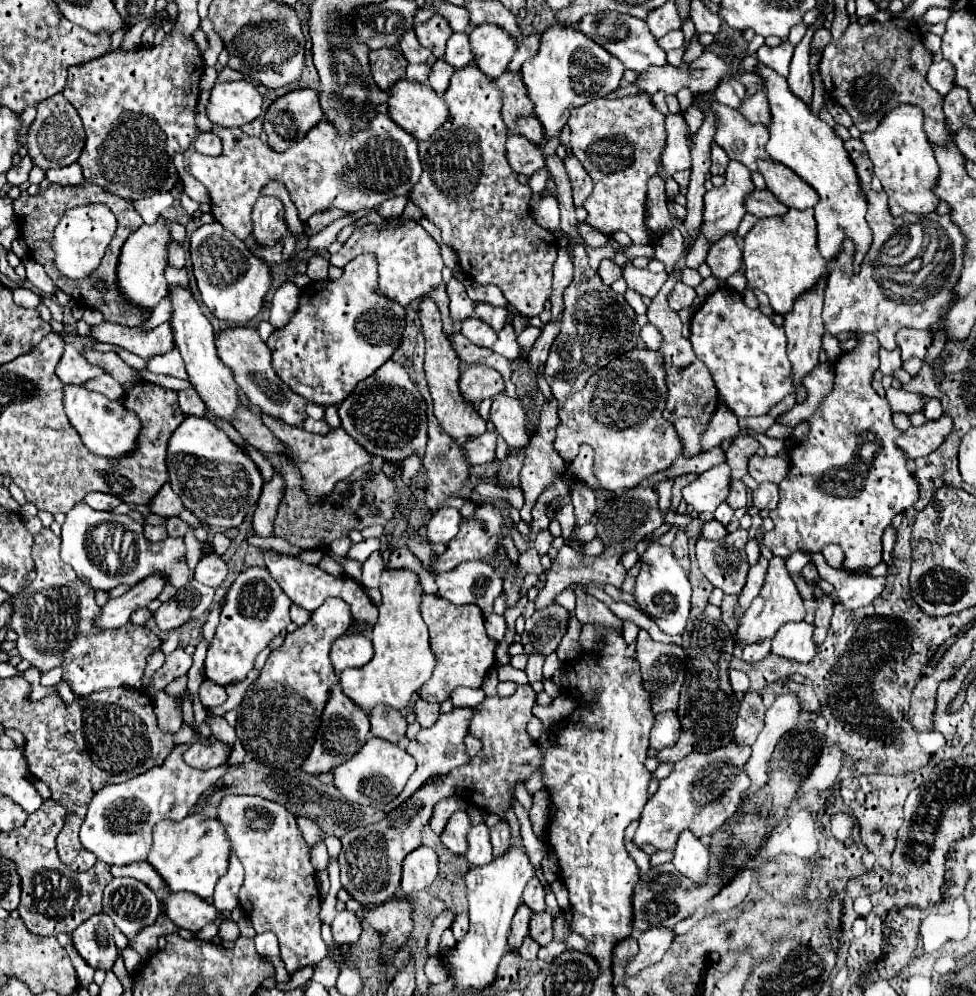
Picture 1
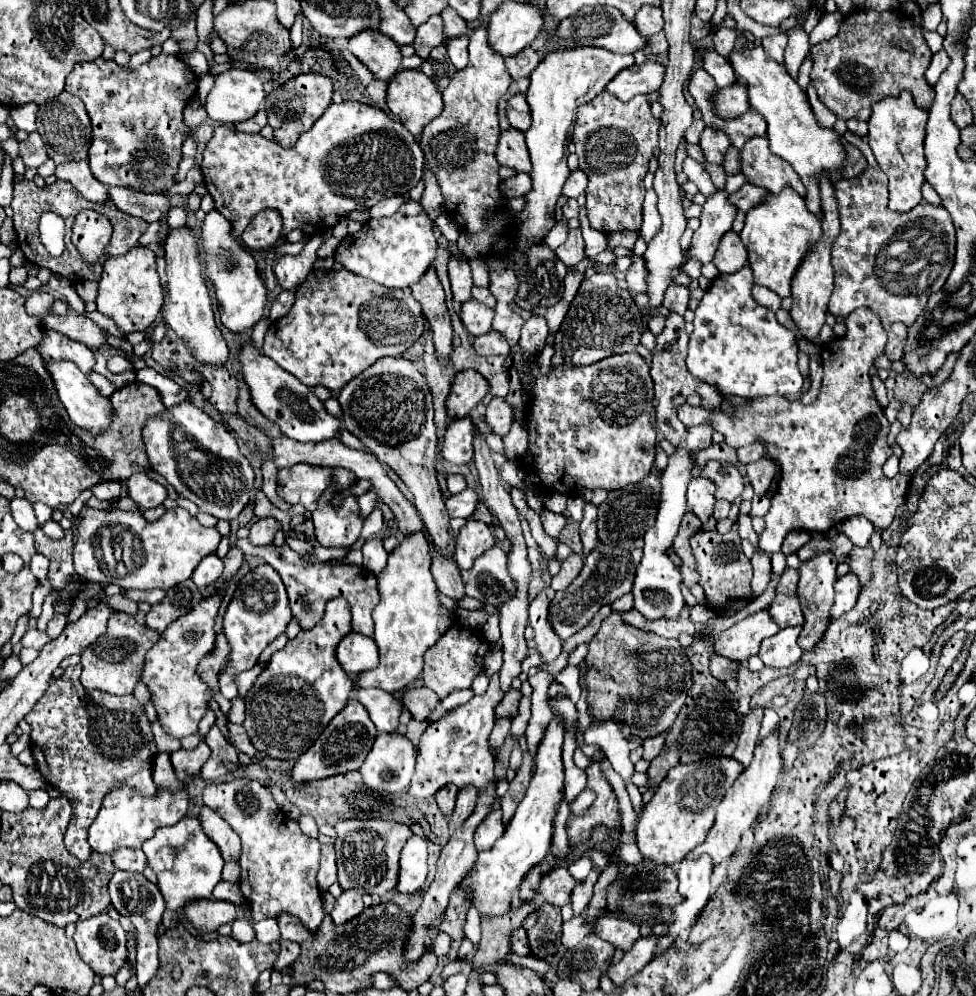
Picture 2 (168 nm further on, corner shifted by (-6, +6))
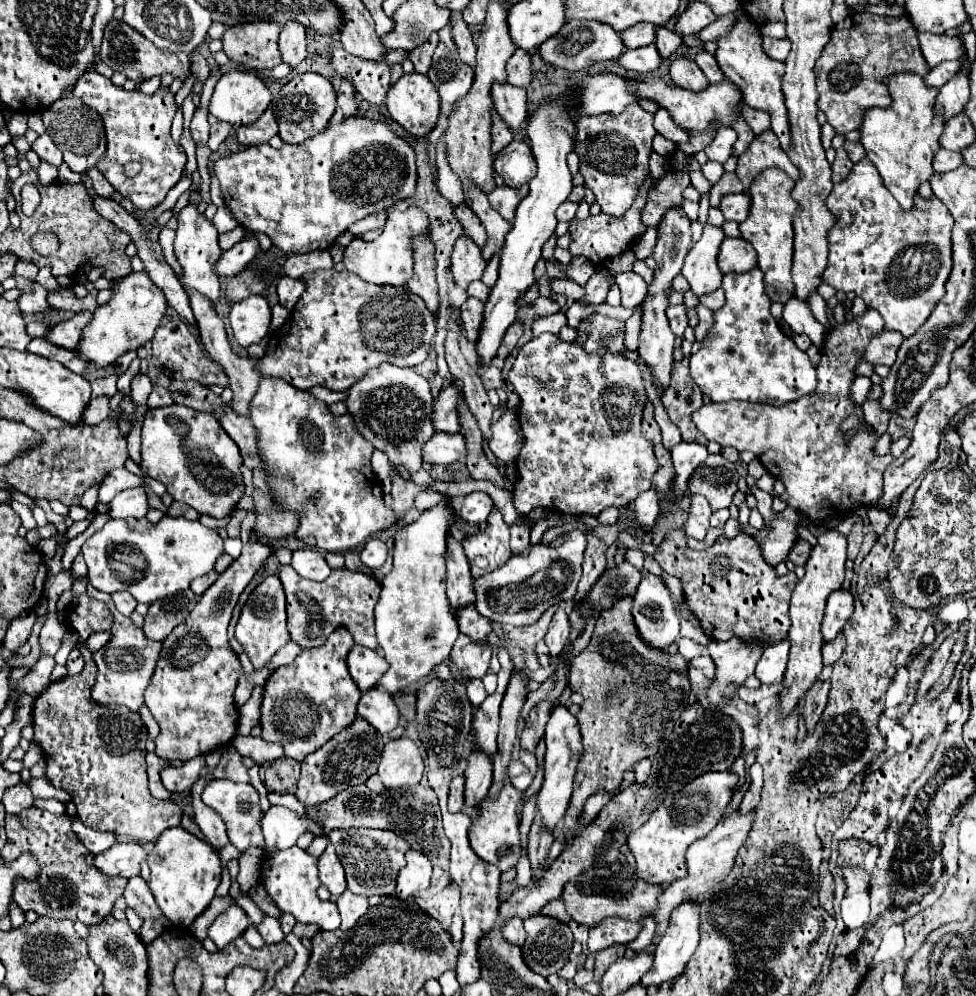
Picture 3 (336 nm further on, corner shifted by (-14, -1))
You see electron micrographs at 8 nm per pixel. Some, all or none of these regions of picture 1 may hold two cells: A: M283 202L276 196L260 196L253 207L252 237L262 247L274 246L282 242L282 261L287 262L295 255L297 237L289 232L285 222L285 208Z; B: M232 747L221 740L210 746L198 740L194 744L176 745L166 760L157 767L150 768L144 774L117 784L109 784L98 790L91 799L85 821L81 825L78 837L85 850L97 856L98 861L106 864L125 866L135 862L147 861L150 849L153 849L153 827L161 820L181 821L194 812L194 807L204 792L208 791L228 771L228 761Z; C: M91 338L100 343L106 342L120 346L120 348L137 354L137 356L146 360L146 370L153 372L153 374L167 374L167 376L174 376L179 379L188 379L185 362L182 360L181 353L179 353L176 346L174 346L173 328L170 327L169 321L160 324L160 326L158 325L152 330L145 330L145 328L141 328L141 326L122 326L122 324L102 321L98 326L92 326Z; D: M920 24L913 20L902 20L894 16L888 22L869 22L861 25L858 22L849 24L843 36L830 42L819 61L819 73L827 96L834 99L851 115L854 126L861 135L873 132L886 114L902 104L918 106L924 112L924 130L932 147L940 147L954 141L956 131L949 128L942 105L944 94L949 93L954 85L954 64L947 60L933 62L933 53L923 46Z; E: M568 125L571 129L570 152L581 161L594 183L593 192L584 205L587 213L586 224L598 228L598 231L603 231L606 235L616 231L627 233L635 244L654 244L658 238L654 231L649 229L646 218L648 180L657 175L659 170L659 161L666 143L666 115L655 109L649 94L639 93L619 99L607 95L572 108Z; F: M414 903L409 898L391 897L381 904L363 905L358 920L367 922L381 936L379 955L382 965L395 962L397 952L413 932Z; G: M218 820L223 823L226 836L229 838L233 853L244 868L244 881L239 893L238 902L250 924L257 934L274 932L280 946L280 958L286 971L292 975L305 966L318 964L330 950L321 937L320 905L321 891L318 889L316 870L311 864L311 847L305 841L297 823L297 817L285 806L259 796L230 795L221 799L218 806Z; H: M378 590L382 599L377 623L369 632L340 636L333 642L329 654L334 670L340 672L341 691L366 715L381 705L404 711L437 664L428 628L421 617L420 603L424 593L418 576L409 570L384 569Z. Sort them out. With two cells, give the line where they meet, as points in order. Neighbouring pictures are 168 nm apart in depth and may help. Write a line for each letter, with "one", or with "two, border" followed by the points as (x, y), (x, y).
A: one
B: two, border (191, 746), (181, 755), (189, 765), (200, 769), (217, 767), (222, 764), (227, 765)
C: two, border (175, 348), (164, 353), (152, 355), (146, 360)
D: two, border (933, 62), (927, 70), (925, 79), (937, 92), (943, 94)
E: one
F: one
G: one
H: two, border (369, 632), (373, 644), (370, 659), (359, 667), (346, 668), (340, 672)

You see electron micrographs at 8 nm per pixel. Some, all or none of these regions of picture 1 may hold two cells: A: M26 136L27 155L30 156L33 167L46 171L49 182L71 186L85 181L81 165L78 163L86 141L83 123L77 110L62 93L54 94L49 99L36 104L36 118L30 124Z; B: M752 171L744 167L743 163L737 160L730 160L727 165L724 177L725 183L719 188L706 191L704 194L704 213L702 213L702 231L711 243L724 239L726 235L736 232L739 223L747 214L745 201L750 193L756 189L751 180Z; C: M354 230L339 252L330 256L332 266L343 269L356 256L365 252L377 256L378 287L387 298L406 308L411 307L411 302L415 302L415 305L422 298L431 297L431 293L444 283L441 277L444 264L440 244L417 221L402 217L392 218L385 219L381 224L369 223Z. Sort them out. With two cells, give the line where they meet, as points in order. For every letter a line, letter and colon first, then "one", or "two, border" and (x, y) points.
A: two, border (77, 162), (74, 161), (69, 165), (51, 168), (46, 171)
B: one
C: one

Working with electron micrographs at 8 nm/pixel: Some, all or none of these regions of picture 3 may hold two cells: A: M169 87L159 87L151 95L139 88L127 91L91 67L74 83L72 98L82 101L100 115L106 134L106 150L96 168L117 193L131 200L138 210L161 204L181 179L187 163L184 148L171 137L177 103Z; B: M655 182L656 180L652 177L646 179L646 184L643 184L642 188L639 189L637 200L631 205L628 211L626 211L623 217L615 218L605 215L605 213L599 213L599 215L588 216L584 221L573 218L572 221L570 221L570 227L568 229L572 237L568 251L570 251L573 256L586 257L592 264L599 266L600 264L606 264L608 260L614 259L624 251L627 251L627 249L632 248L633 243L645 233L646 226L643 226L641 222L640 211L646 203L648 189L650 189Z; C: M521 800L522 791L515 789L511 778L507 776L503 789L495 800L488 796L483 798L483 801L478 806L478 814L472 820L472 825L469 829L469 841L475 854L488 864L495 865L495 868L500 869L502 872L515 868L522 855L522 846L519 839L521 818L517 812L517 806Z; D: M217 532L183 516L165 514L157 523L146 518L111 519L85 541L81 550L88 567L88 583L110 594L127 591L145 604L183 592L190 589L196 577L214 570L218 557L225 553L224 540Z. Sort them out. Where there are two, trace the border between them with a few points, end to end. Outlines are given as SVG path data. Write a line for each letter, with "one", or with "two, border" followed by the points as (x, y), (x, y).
A: one
B: one
C: one
D: one

